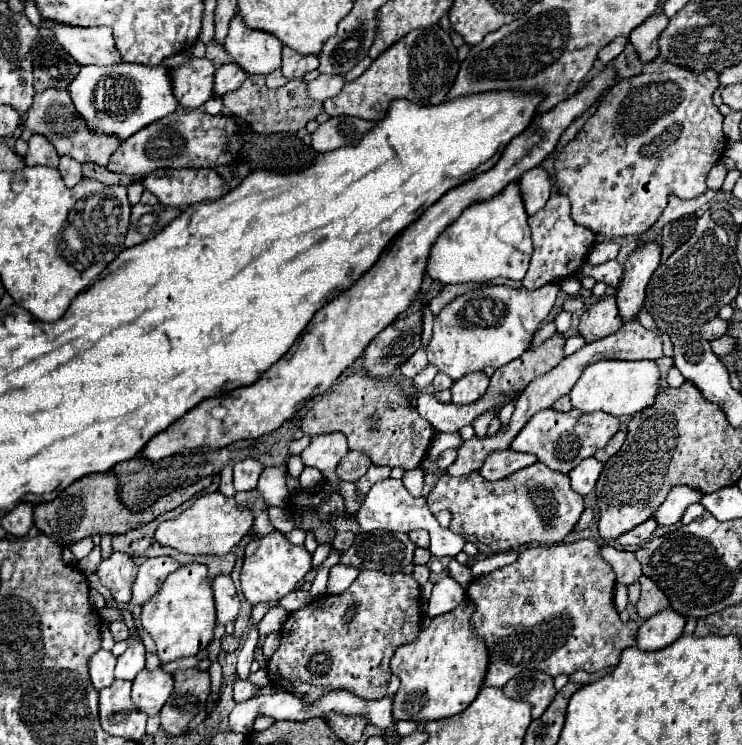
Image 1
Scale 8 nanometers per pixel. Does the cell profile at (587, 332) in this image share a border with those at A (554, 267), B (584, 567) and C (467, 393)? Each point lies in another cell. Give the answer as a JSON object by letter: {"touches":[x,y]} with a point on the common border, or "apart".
{"A":"apart","B":"apart","C":"apart"}

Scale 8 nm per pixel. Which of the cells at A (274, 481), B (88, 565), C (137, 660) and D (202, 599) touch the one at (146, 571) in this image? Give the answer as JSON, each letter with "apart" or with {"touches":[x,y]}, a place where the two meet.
{"A":"apart","B":"apart","C":"apart","D":{"touches":[161,585]}}

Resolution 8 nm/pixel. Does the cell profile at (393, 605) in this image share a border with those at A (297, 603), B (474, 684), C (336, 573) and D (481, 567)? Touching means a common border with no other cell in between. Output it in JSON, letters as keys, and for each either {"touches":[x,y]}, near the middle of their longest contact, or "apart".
{"A":{"touches":[301,608]},"B":{"touches":[399,647]},"C":{"touches":[346,588]},"D":"apart"}

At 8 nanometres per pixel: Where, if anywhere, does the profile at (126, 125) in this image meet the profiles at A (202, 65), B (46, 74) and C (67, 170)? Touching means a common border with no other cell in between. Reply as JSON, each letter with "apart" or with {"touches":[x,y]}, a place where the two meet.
{"A":{"touches":[173,89]},"B":{"touches":[74,78]},"C":"apart"}

